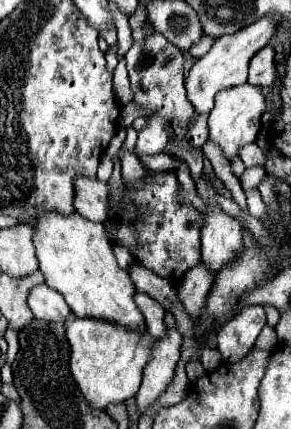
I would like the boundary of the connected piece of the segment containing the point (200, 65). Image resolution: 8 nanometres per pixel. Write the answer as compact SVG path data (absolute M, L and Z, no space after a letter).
M261 18L255 24L239 30L237 34L225 36L225 38L217 38L217 42L213 44L213 48L199 58L193 68L189 70L187 78L185 78L185 90L187 90L187 98L189 102L195 106L195 110L199 114L211 112L213 104L215 104L215 94L225 90L225 88L233 88L239 84L247 82L247 70L249 70L249 60L253 58L253 54L257 54L263 46L269 44L269 40L275 34L275 26L273 26L273 18Z

